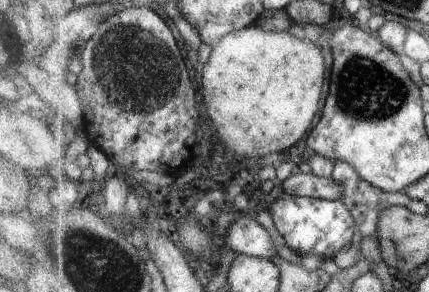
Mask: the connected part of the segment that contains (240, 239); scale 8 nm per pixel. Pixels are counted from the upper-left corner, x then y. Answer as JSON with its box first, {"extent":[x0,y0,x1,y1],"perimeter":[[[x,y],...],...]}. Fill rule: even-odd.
{"extent":[226,215,279,259],"perimeter":[[[249,215],[237,219],[226,236],[227,246],[239,255],[270,259],[278,255],[279,246],[275,244],[275,238],[267,232],[265,226]]]}

